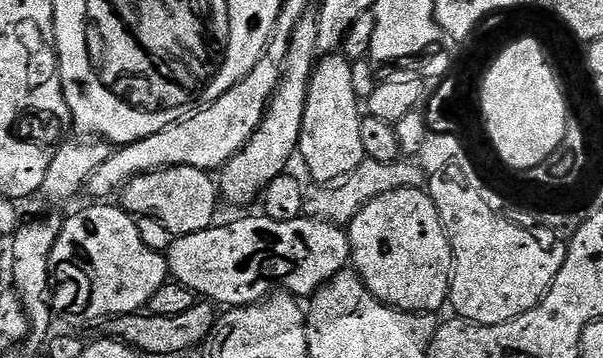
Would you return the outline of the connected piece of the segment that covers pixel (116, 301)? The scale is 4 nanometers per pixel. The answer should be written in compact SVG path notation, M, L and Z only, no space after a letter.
M93 203L90 209L81 209L74 217L64 218L59 239L51 251L49 276L51 278L51 304L58 318L73 325L89 325L92 321L140 313L149 300L167 283L170 276L166 258L157 253L143 239L139 239L136 220L113 203Z

